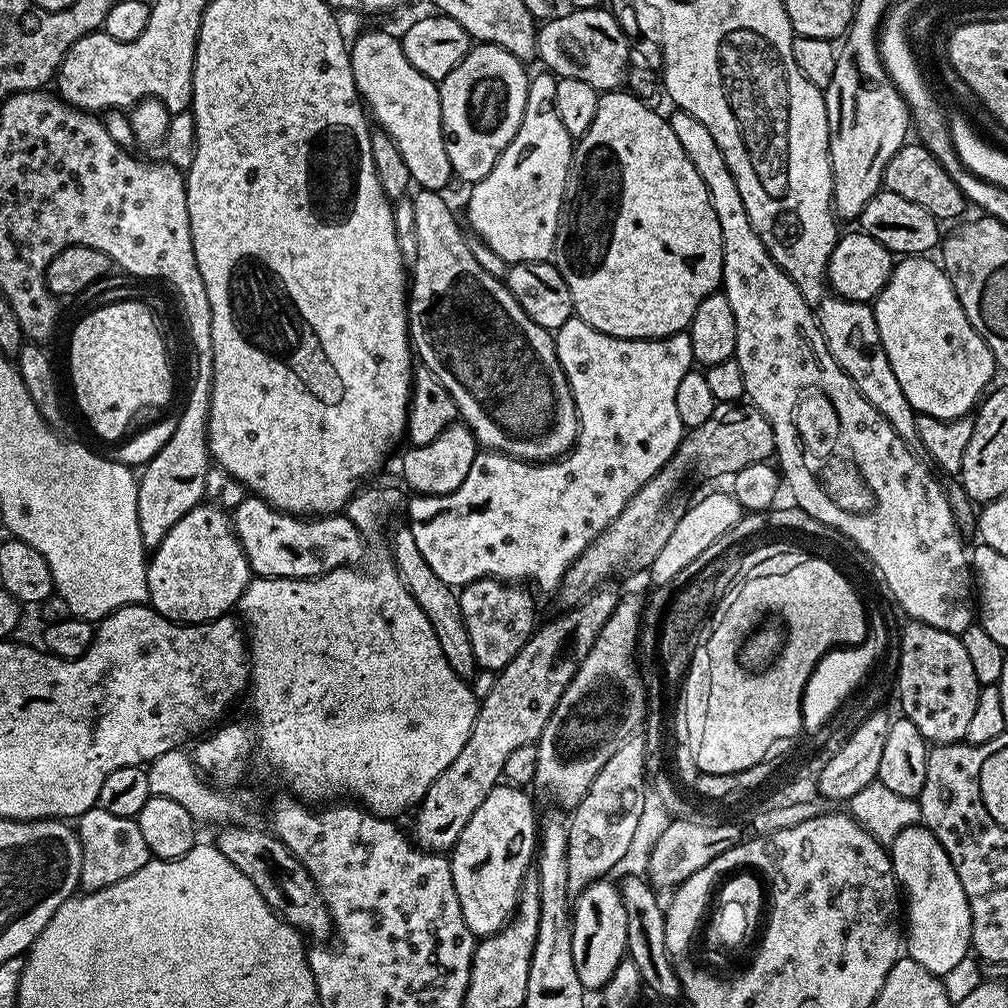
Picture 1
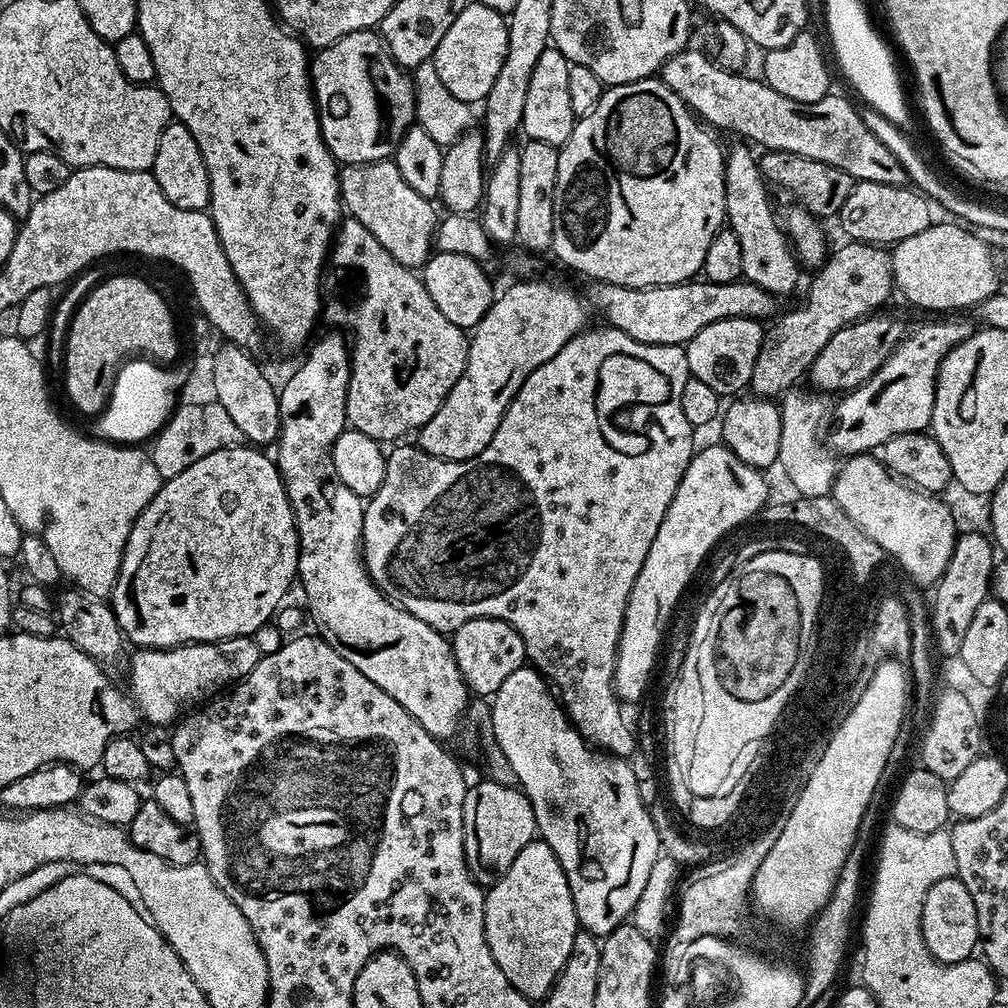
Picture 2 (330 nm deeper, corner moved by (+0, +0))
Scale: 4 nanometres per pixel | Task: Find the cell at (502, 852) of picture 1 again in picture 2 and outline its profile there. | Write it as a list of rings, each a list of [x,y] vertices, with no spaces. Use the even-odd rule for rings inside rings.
[[[531,840],[500,879],[487,889],[484,925],[490,954],[494,954],[502,974],[529,1000],[543,1001],[566,966],[580,928],[568,879],[546,841]]]

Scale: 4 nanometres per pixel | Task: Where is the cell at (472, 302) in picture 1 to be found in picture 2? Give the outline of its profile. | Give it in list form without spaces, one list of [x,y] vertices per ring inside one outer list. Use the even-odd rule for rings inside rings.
[[[391,159],[375,160],[373,164],[350,164],[341,167],[339,173],[340,198],[347,215],[362,222],[402,266],[423,269],[434,252],[438,223],[438,211],[432,205],[435,203],[412,189]]]

